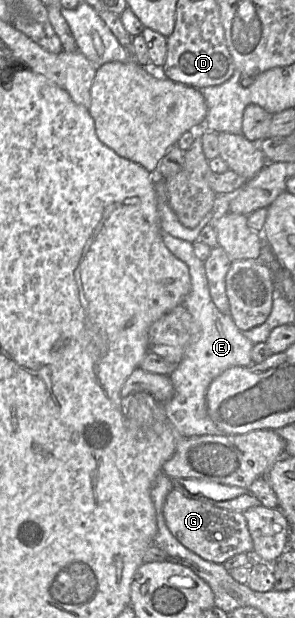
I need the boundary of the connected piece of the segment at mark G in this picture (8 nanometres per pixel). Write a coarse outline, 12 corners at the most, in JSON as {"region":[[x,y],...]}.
{"region":[[172,489],[163,516],[171,534],[222,565],[251,556],[246,519]]}

